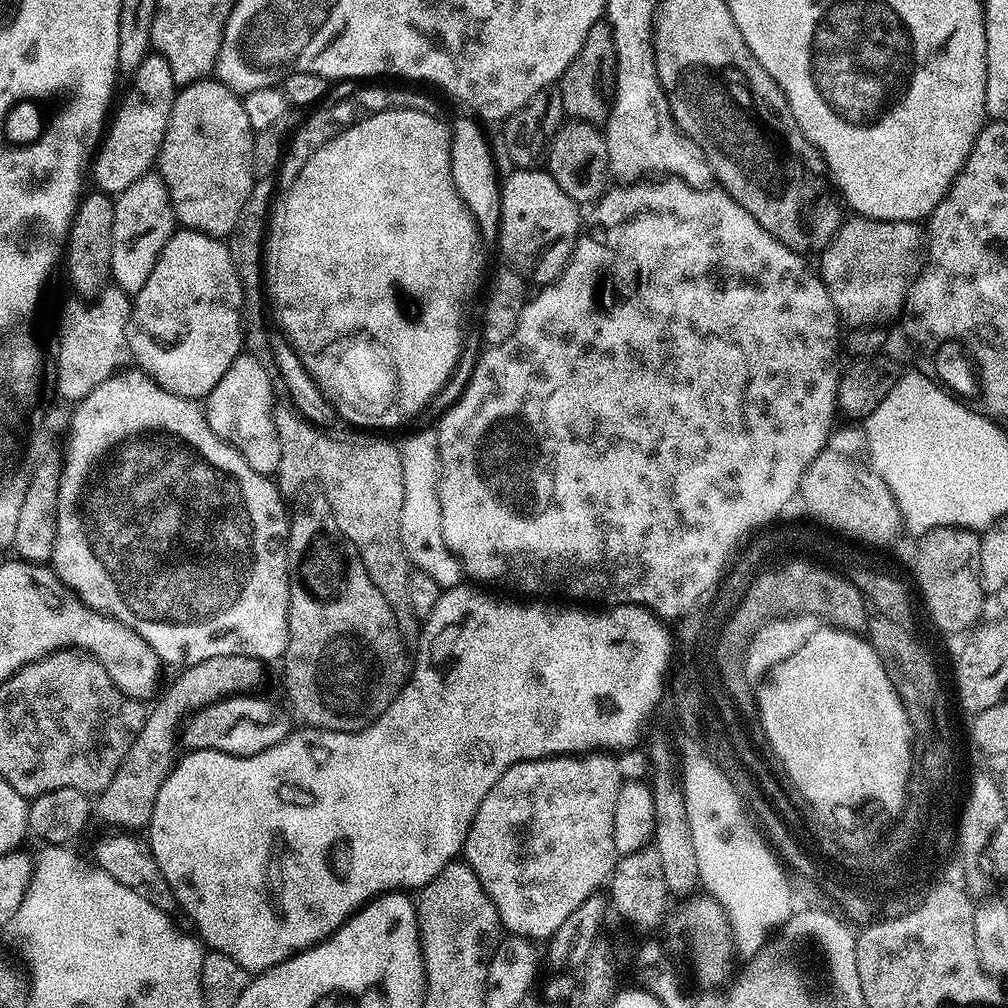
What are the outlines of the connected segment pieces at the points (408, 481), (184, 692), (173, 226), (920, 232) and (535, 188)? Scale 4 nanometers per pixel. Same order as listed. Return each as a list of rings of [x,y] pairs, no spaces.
[[[420,430],[408,436],[404,444],[399,445],[402,458],[402,510],[400,511],[400,541],[402,550],[408,555],[408,563],[415,571],[430,574],[440,589],[456,588],[462,583],[462,569],[455,556],[449,551],[442,538],[442,514],[438,502],[437,486],[440,484],[440,455],[436,446],[436,433],[432,430]]]
[[[219,656],[187,665],[181,671],[184,673],[168,689],[165,687],[159,693],[158,699],[151,705],[153,708],[147,709],[144,725],[134,746],[130,746],[130,754],[126,754],[122,766],[118,766],[118,774],[114,774],[110,786],[106,786],[104,791],[95,797],[95,819],[113,824],[116,827],[113,829],[116,830],[147,829],[154,814],[154,802],[158,798],[158,790],[162,790],[162,782],[166,782],[166,778],[176,766],[178,759],[176,740],[178,744],[182,725],[200,709],[219,700],[259,689],[256,687],[264,676],[264,668],[265,665],[261,661],[249,656]]]
[[[149,174],[138,178],[134,186],[126,186],[114,200],[114,234],[112,235],[111,283],[129,294],[135,294],[146,286],[150,270],[158,262],[166,242],[177,231],[178,221],[172,213],[172,203],[168,188],[159,174]]]
[[[859,214],[851,217],[853,220],[845,219],[840,225],[840,229],[836,231],[836,237],[828,243],[827,248],[819,253],[818,259],[818,275],[824,281],[826,290],[830,294],[830,298],[836,307],[836,314],[841,321],[847,322],[852,328],[870,328],[873,326],[888,326],[892,319],[899,317],[904,311],[904,303],[908,297],[908,291],[912,288],[912,283],[916,281],[916,277],[920,275],[920,269],[924,266],[926,259],[926,232],[919,223],[911,220],[875,220],[869,216],[862,216]]]
[[[522,168],[503,177],[498,247],[511,267],[536,286],[552,283],[572,258],[582,232],[582,212],[546,170]]]

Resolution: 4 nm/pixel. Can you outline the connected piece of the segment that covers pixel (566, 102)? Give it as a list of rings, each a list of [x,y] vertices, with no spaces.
[[[600,19],[590,26],[590,34],[586,34],[586,42],[582,42],[582,50],[566,66],[561,74],[558,87],[562,94],[562,106],[565,117],[582,124],[607,125],[608,115],[612,113],[612,97],[616,90],[616,51],[612,41],[612,27],[607,19]]]

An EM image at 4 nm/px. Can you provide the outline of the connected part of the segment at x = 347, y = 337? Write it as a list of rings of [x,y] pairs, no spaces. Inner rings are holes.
[[[394,108],[391,110],[381,110],[365,115],[363,120],[358,120],[343,132],[338,133],[330,142],[326,142],[326,146],[322,146],[318,150],[314,150],[314,154],[306,162],[306,166],[302,166],[302,170],[298,174],[298,178],[294,178],[294,186],[290,186],[290,190],[283,193],[279,198],[280,209],[275,209],[274,215],[270,220],[270,242],[272,238],[272,253],[270,251],[266,256],[266,276],[270,281],[272,279],[272,296],[270,292],[270,300],[276,303],[276,312],[280,315],[279,327],[282,329],[288,341],[292,343],[293,348],[300,356],[300,360],[306,366],[306,370],[314,378],[316,385],[324,391],[324,397],[331,402],[341,421],[357,424],[360,428],[396,428],[403,420],[419,417],[421,410],[428,405],[430,398],[434,398],[434,394],[438,394],[438,390],[442,390],[444,383],[450,378],[450,374],[454,370],[454,366],[460,357],[460,349],[462,347],[462,339],[460,340],[460,323],[464,320],[464,299],[472,296],[476,292],[476,287],[480,284],[480,271],[484,268],[484,251],[485,245],[481,241],[481,236],[477,231],[474,217],[466,206],[466,202],[459,196],[458,190],[455,188],[454,178],[451,176],[452,166],[452,133],[447,123],[443,124],[440,116],[431,116],[430,114],[422,114],[414,110],[406,110],[405,108]]]

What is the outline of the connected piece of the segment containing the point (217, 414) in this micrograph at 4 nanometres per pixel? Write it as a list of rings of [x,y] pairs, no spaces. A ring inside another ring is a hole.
[[[247,354],[236,356],[234,362],[230,362],[230,370],[222,374],[218,386],[210,390],[203,409],[210,430],[238,450],[248,465],[258,470],[258,474],[271,477],[278,470],[282,450],[278,446],[278,430],[274,426],[272,380],[268,377],[268,371],[265,364],[258,362],[258,358]]]

